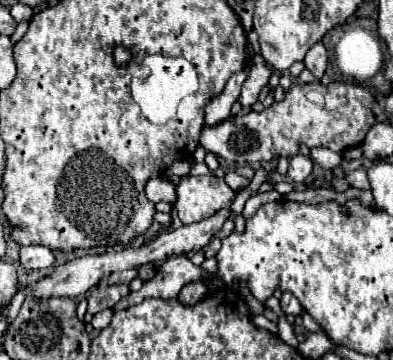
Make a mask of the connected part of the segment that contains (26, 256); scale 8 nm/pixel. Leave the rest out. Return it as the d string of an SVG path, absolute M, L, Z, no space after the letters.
M43 245L21 247L19 255L21 255L21 267L25 267L27 271L53 267L53 263L55 263L55 253L49 247L43 247Z

